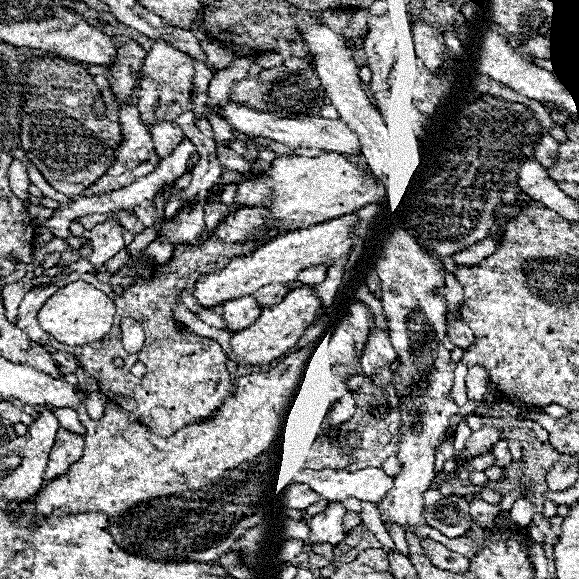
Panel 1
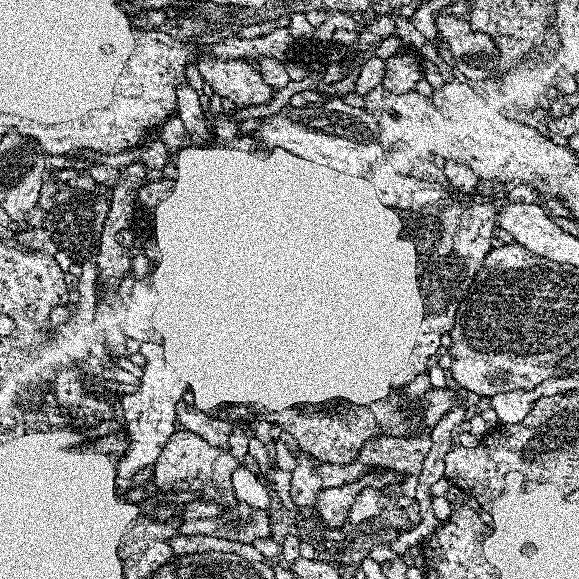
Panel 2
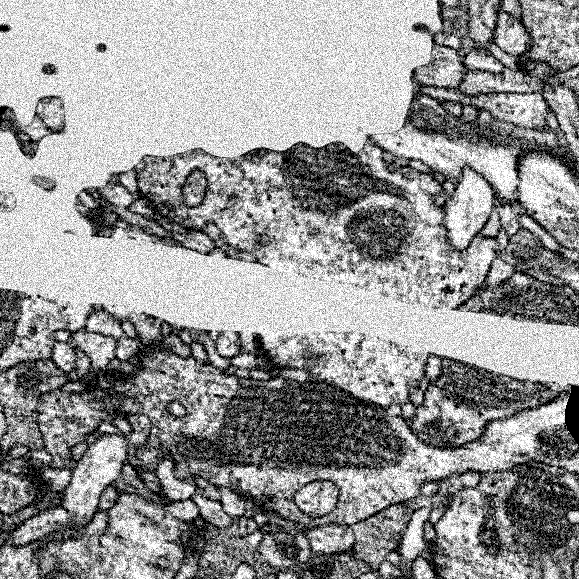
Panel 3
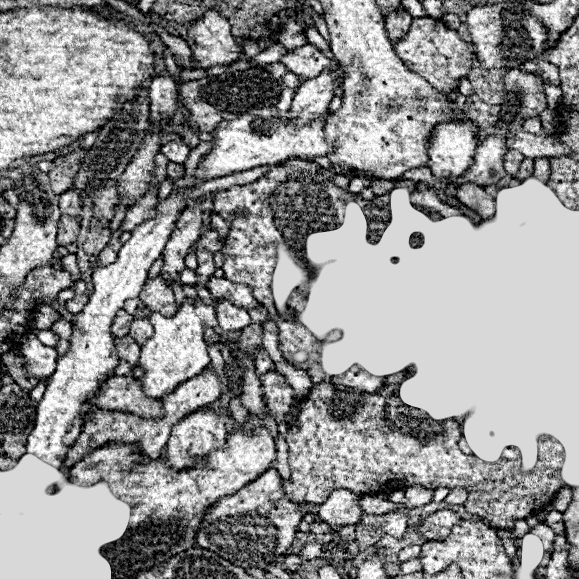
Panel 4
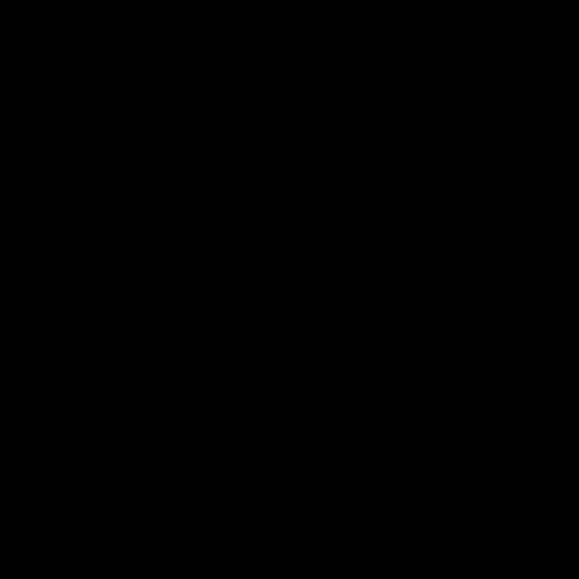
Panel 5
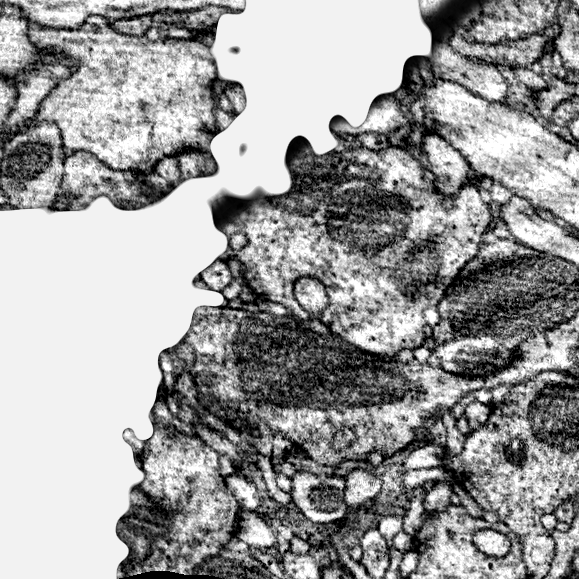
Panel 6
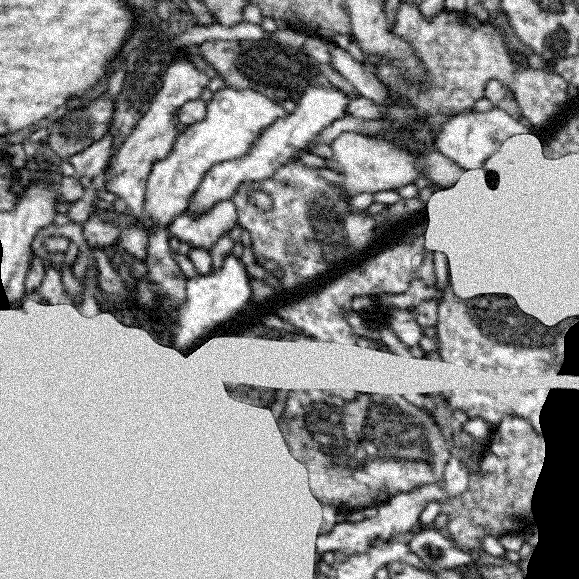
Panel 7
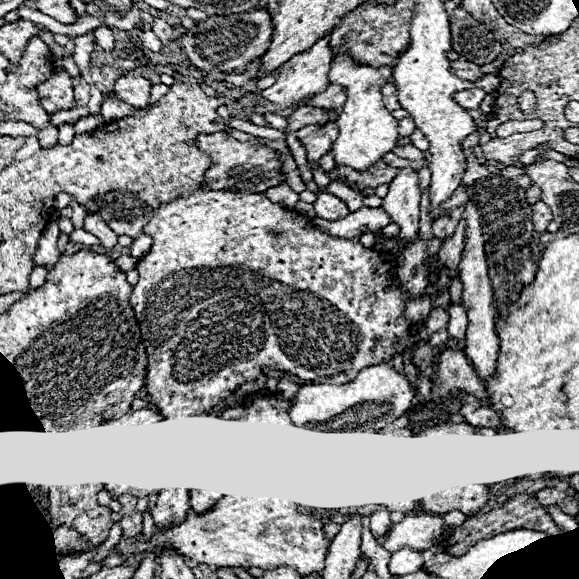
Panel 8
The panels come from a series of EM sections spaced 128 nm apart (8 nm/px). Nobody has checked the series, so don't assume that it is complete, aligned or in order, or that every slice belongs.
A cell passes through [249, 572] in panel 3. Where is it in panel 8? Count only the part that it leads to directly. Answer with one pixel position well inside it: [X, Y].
[162, 29]

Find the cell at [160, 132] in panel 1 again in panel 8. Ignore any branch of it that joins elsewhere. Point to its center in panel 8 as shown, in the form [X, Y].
[457, 321]

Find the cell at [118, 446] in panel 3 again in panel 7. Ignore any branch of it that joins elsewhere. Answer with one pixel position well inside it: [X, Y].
[209, 304]

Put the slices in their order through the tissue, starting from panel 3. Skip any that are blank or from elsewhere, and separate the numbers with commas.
3, 6, 2, 8, 4, 7, 1

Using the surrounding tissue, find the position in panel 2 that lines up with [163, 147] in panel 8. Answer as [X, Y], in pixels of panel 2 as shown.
[357, 445]

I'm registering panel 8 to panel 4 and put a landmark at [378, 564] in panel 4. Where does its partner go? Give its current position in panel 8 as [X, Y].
[83, 40]

